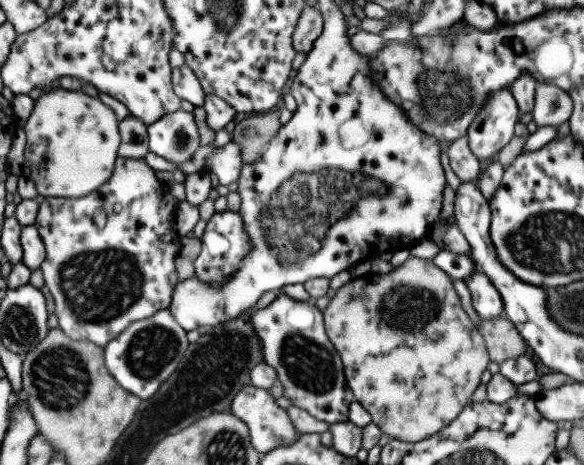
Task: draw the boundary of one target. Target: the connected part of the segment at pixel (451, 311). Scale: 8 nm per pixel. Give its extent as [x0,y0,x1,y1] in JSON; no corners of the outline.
[321,256,489,442]

